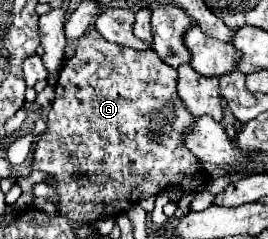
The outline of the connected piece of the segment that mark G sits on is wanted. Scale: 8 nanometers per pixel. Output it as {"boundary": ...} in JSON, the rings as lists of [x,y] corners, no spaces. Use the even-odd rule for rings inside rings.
{"boundary":[[[90,29],[88,35],[84,35],[84,37],[78,39],[78,43],[76,43],[76,55],[72,59],[64,61],[64,67],[62,67],[62,71],[58,75],[58,81],[56,81],[56,99],[54,99],[52,109],[48,113],[48,129],[40,135],[40,139],[36,143],[34,165],[32,165],[32,169],[40,169],[40,171],[44,171],[44,173],[48,173],[48,175],[54,177],[52,185],[56,187],[56,191],[60,195],[58,211],[62,211],[62,215],[74,217],[76,221],[80,221],[82,217],[94,217],[94,219],[100,219],[100,217],[118,217],[132,203],[136,203],[136,201],[140,201],[142,197],[148,197],[148,195],[158,195],[168,185],[180,185],[184,191],[194,191],[194,189],[198,189],[198,185],[204,183],[204,169],[202,169],[202,165],[198,165],[196,157],[182,145],[182,133],[186,129],[190,129],[192,115],[184,109],[182,101],[178,101],[176,81],[178,81],[178,73],[170,65],[166,65],[156,55],[154,49],[136,51],[136,49],[130,49],[130,47],[124,47],[124,45],[110,43],[96,29]],[[98,161],[104,161],[104,165],[98,167]],[[74,173],[84,173],[84,177],[82,179],[74,179]]]}

